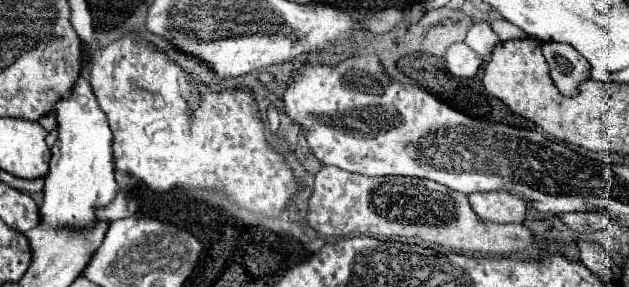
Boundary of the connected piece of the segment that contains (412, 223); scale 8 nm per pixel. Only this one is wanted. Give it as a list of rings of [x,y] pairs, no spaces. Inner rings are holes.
[[[324,166],[314,178],[314,192],[308,198],[306,222],[324,236],[354,236],[354,234],[374,234],[378,238],[394,238],[394,236],[410,236],[420,238],[426,244],[438,244],[444,248],[452,248],[454,252],[480,252],[480,254],[510,254],[520,252],[532,242],[532,234],[522,224],[494,224],[480,220],[468,204],[466,194],[452,192],[450,188],[436,184],[424,178],[404,178],[404,176],[362,176],[344,172],[334,166]]]

